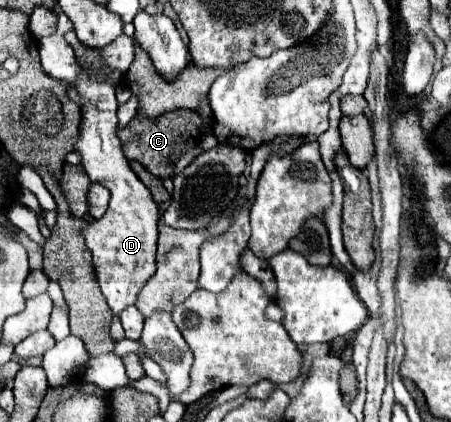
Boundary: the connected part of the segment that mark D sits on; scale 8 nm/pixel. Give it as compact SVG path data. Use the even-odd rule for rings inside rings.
M80 68L74 88L82 98L80 134L74 148L82 158L80 164L88 178L92 182L104 184L112 194L106 214L100 220L88 222L88 226L82 228L82 236L86 240L88 250L92 252L96 278L106 296L106 302L114 314L120 314L126 306L136 302L138 292L156 272L154 256L160 216L150 190L134 174L128 158L122 152L122 144L116 134L116 84L112 84L112 80L106 76L92 76L88 74L88 70Z

